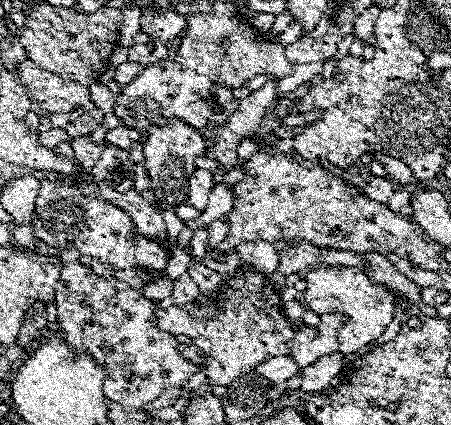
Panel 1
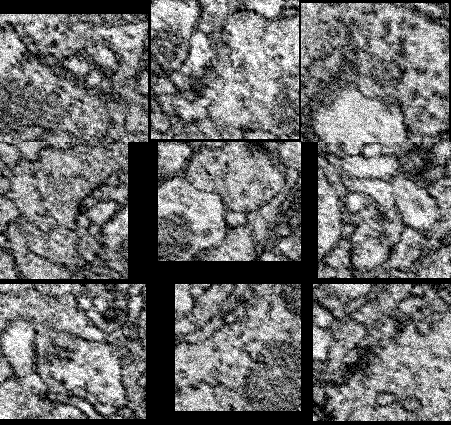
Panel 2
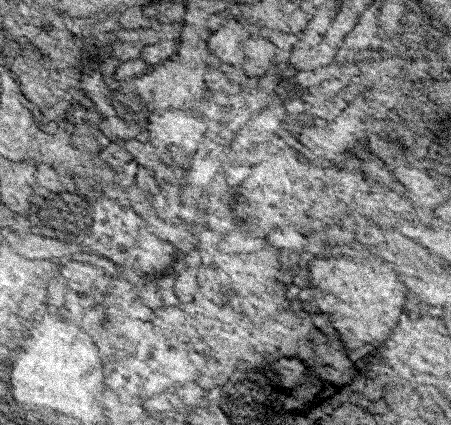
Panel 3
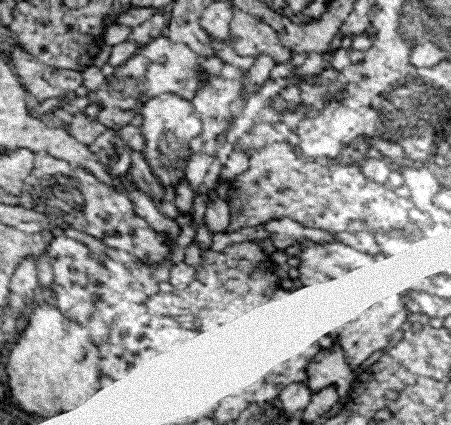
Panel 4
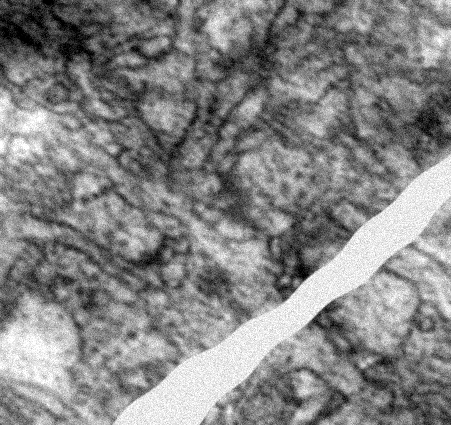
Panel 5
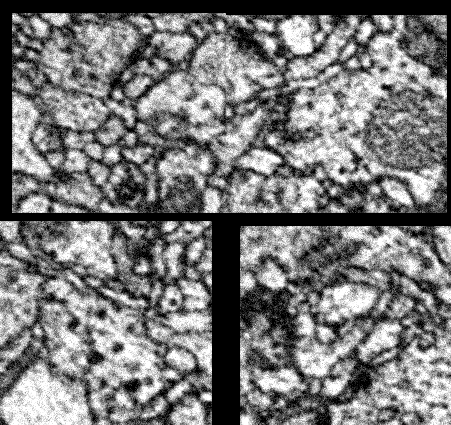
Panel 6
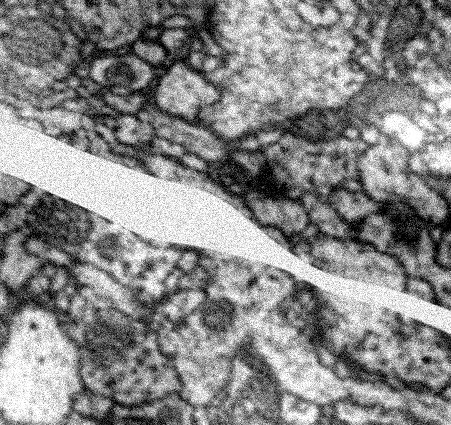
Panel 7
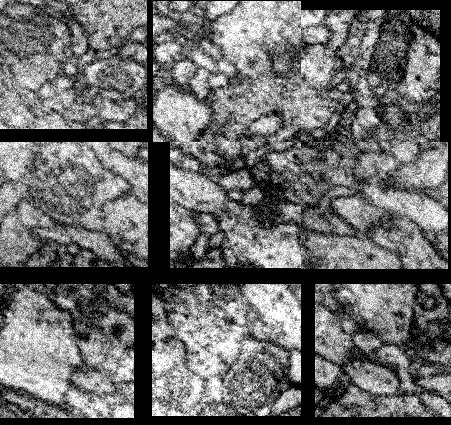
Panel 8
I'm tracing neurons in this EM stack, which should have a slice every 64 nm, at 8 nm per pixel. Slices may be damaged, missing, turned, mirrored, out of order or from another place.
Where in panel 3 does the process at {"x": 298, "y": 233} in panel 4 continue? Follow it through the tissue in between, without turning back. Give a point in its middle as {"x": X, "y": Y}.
{"x": 286, "y": 240}

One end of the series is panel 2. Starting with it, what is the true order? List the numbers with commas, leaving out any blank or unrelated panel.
2, 6, 1, 4, 3, 5, 8, 7

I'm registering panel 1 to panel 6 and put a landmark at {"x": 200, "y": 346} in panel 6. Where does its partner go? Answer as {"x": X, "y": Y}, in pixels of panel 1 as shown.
{"x": 214, "y": 338}

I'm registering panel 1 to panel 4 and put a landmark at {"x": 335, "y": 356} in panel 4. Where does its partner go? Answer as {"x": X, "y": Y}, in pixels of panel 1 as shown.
{"x": 329, "y": 337}

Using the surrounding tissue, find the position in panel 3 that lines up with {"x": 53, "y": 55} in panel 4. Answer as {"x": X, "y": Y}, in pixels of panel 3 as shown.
{"x": 55, "y": 62}

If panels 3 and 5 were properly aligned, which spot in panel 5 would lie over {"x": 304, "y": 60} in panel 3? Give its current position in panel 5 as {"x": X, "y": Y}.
{"x": 282, "y": 36}

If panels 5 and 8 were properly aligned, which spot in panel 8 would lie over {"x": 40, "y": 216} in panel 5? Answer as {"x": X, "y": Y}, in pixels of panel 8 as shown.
{"x": 58, "y": 222}

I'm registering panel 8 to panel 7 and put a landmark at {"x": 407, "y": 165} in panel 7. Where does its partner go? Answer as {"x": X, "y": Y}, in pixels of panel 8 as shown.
{"x": 398, "y": 167}

